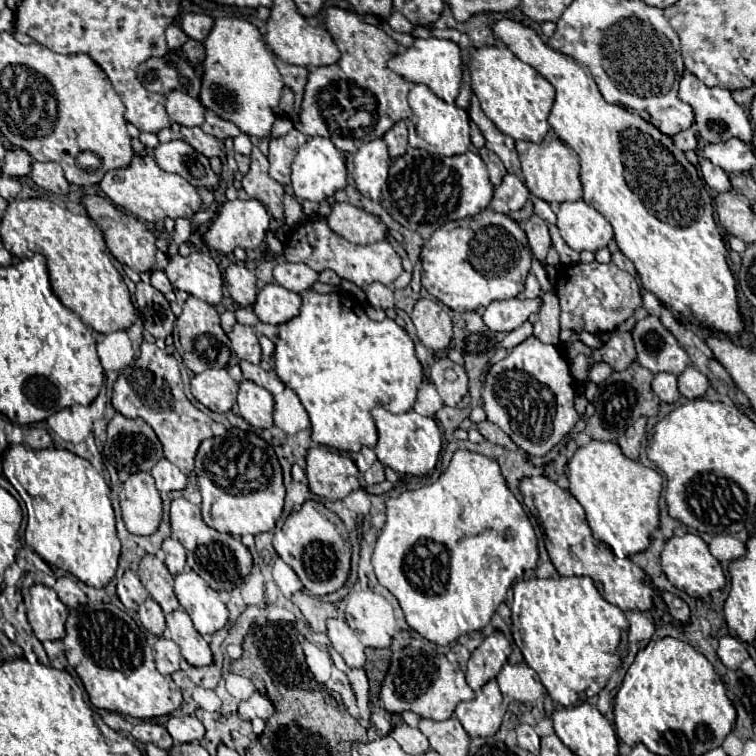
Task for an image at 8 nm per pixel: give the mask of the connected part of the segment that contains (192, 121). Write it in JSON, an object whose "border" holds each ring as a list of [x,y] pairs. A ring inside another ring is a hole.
{"border":[[[177,90],[167,94],[165,110],[169,118],[181,126],[201,126],[205,120],[205,108],[199,104],[199,100]]]}

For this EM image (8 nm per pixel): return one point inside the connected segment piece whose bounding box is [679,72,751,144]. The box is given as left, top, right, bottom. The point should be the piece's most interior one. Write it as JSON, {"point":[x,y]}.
{"point":[718,117]}

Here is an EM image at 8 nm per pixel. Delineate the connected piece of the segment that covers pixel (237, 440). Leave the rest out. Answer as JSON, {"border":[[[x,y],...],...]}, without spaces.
{"border":[[[229,428],[223,438],[203,440],[195,456],[195,476],[203,496],[201,512],[207,526],[231,536],[275,528],[285,498],[283,474],[275,450],[253,430]]]}

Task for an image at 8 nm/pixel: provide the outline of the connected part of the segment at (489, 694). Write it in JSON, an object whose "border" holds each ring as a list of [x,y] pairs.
{"border":[[[495,680],[477,690],[473,700],[459,702],[459,706],[455,708],[455,716],[469,736],[493,736],[501,726],[503,714],[505,710],[501,702],[501,692]]]}

